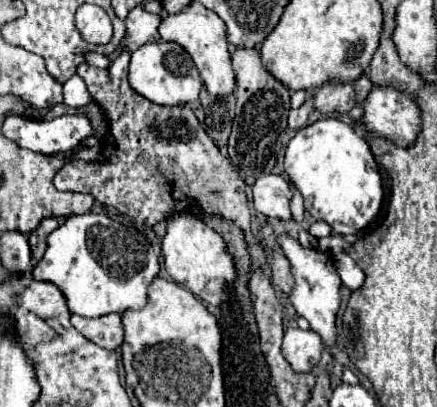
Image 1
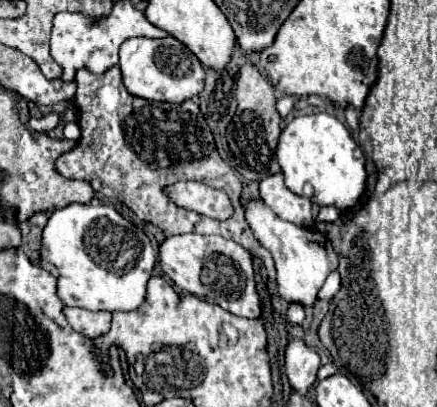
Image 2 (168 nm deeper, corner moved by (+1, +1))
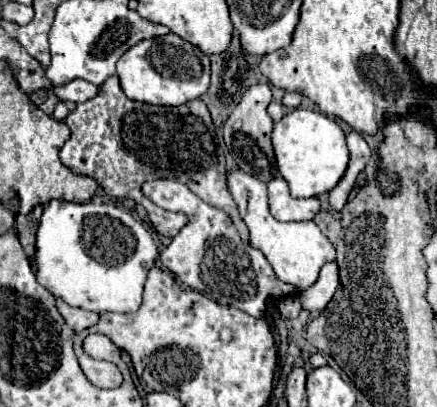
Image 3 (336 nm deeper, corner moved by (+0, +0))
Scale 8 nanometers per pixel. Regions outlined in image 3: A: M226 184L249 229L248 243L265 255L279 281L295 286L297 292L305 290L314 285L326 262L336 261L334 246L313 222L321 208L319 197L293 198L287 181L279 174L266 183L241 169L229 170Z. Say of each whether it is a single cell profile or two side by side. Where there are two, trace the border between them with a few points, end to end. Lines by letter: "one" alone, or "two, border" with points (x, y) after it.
A: two, border (268, 183), (267, 203), (269, 212), (274, 217), (281, 221), (312, 221)

